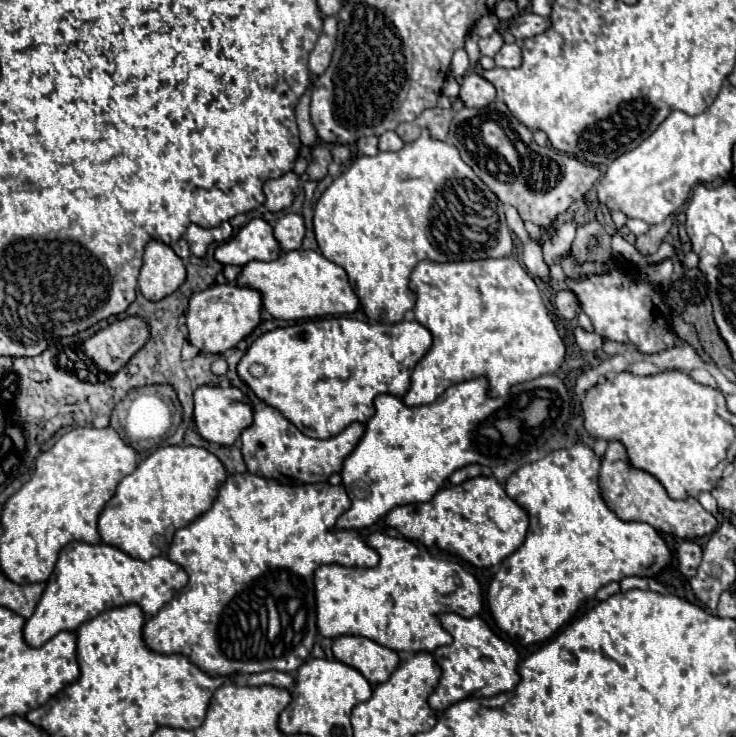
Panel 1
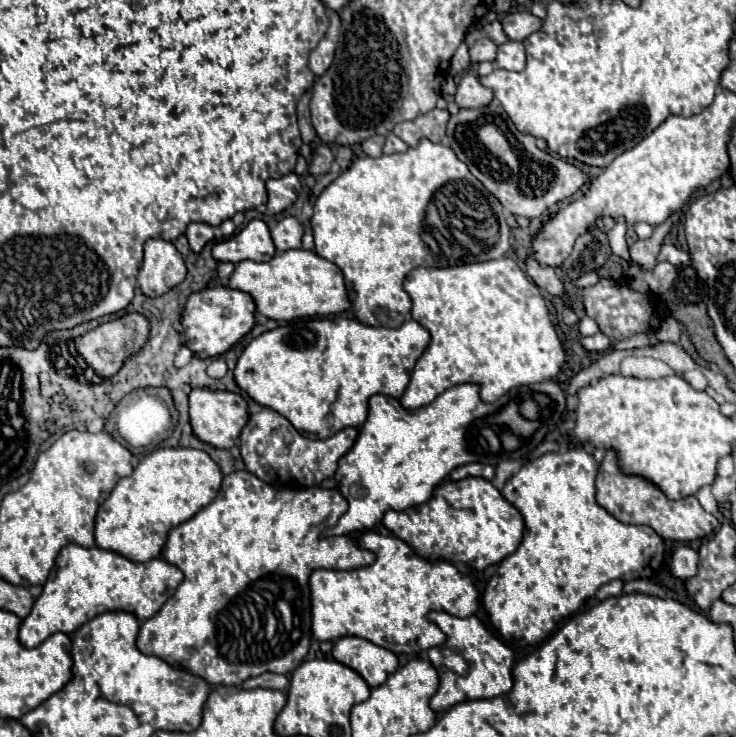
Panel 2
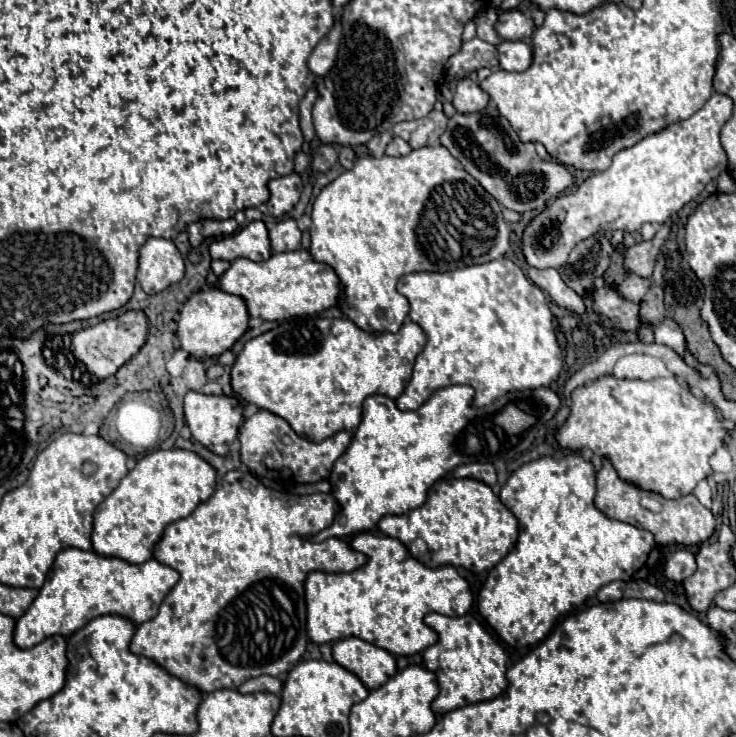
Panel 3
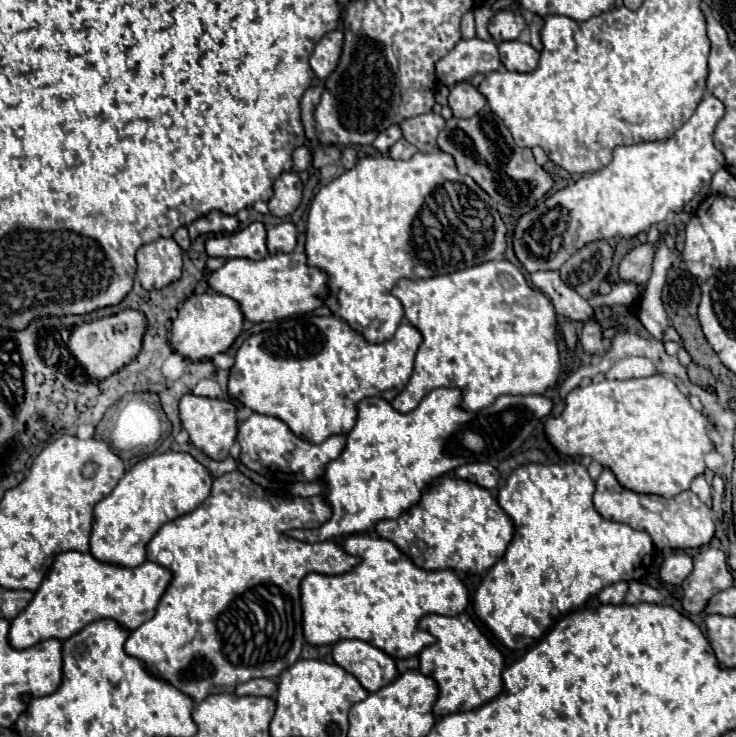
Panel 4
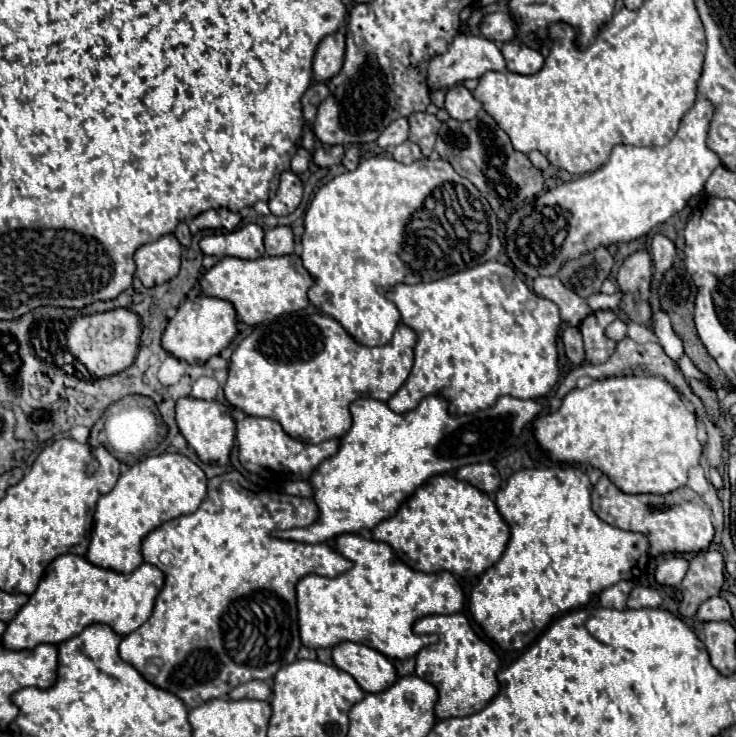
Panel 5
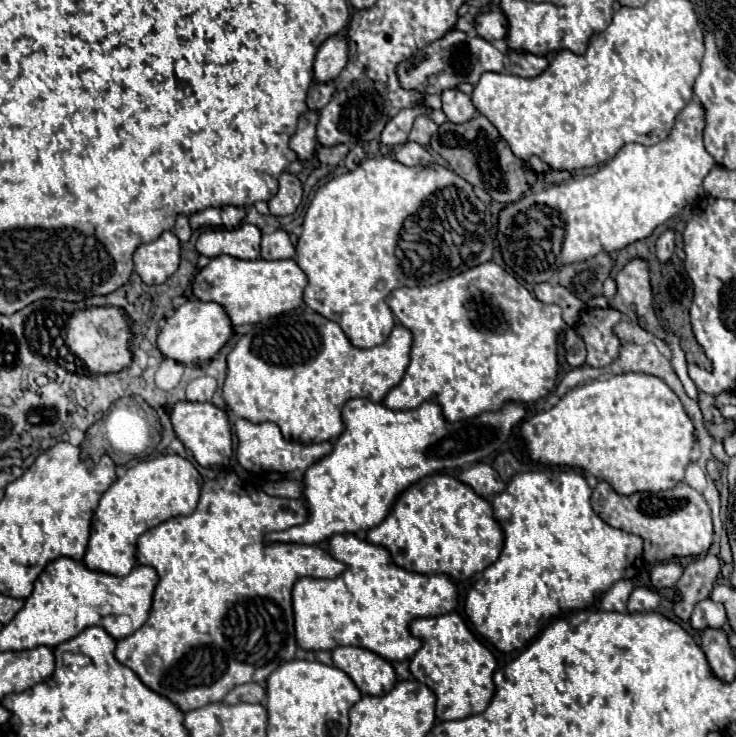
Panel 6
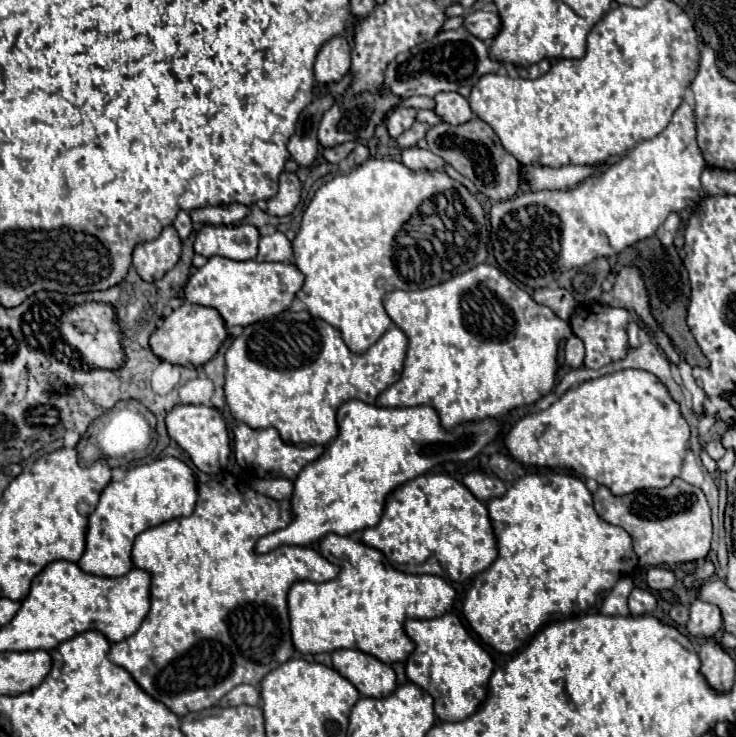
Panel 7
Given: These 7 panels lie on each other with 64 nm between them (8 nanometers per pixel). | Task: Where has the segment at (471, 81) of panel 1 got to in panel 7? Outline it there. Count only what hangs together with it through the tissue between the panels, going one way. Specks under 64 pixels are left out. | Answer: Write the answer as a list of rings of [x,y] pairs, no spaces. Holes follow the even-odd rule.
[[[440,92],[440,94],[434,96],[434,100],[436,100],[436,110],[434,112],[444,122],[448,122],[452,126],[464,124],[474,116],[468,100],[464,96],[460,96],[458,92]]]

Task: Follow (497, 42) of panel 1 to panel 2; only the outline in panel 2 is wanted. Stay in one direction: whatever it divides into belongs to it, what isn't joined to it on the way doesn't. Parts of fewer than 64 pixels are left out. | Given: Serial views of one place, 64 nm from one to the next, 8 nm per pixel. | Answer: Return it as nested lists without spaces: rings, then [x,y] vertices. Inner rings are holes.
[[[480,38],[476,44],[470,48],[470,60],[472,62],[482,62],[482,60],[494,60],[496,58],[496,44],[490,38]]]

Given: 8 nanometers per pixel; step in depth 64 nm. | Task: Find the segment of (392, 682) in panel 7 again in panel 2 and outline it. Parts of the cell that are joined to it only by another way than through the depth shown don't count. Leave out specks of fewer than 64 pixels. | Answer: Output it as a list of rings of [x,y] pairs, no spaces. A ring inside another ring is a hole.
[[[358,636],[338,638],[334,642],[332,656],[344,666],[356,670],[370,688],[384,684],[384,680],[398,668],[394,652]]]

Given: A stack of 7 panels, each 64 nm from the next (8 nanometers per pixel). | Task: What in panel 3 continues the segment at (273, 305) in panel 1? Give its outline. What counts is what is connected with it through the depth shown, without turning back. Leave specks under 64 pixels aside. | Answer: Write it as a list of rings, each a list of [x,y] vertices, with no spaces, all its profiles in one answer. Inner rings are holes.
[[[294,250],[272,254],[264,262],[252,262],[248,258],[234,260],[230,270],[220,278],[220,290],[242,296],[254,318],[288,320],[292,316],[322,314],[328,308],[338,306],[340,278],[332,266],[314,260],[308,250]]]

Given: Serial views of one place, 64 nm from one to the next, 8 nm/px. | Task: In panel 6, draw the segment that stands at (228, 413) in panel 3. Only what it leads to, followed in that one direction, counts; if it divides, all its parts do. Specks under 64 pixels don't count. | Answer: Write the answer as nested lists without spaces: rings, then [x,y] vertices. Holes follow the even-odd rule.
[[[176,402],[172,410],[172,426],[176,436],[184,442],[186,448],[192,450],[196,462],[204,468],[224,468],[228,466],[232,454],[232,428],[228,422],[228,414],[214,406],[212,402]]]

